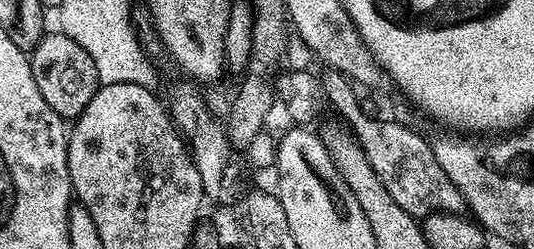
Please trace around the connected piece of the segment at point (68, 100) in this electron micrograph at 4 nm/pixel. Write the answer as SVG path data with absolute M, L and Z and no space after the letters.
M60 32L46 33L39 44L29 54L31 76L35 76L35 85L39 93L55 112L66 120L76 119L78 114L87 108L91 96L95 96L97 87L97 74L91 56L75 42Z

